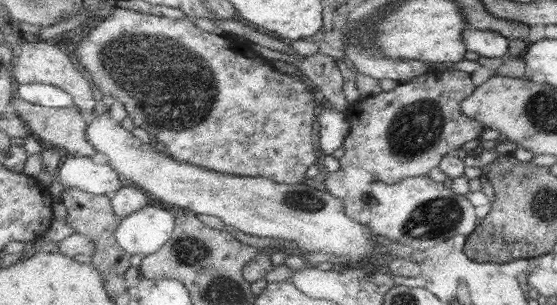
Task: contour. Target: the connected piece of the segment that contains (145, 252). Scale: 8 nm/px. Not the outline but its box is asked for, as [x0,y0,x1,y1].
[116,202,179,257]

